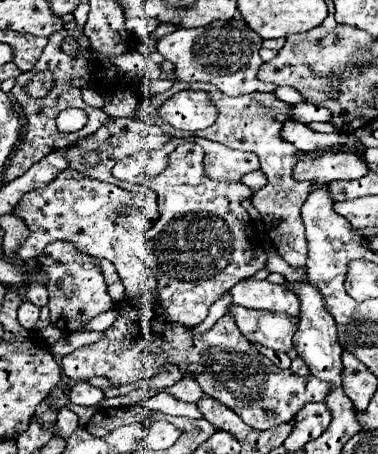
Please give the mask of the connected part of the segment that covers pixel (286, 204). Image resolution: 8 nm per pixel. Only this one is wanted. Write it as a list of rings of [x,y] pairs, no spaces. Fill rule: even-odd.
[[[176,81],[173,87],[157,96],[157,103],[163,103],[171,98],[175,93],[183,90],[195,90],[207,92],[219,112],[219,118],[213,122],[213,126],[205,128],[203,132],[195,132],[201,138],[207,140],[215,140],[225,144],[227,148],[235,148],[235,150],[249,150],[255,152],[261,160],[261,168],[267,174],[269,184],[265,188],[261,188],[257,194],[251,196],[253,206],[261,212],[261,218],[267,226],[267,234],[271,236],[273,244],[277,246],[279,254],[291,264],[291,266],[299,266],[305,268],[305,260],[307,260],[307,240],[305,240],[305,228],[303,228],[303,220],[299,216],[299,208],[305,204],[309,190],[311,190],[311,182],[295,182],[291,178],[291,170],[297,162],[299,152],[295,150],[293,144],[283,142],[279,138],[279,132],[283,128],[283,122],[289,118],[289,104],[277,100],[273,94],[247,94],[247,96],[237,96],[231,98],[223,92],[219,92],[217,88],[211,88],[209,83]]]

